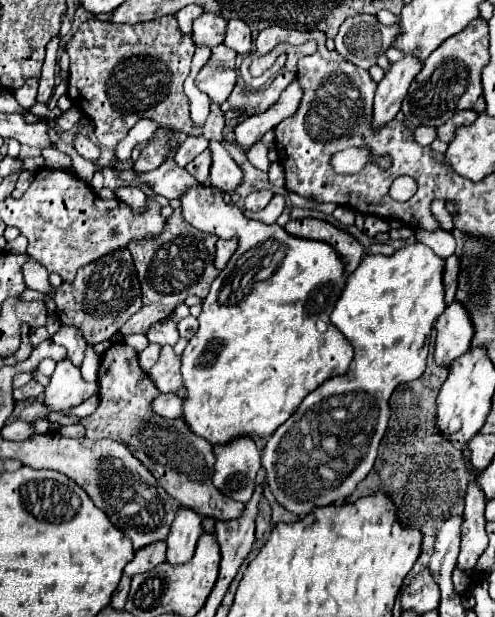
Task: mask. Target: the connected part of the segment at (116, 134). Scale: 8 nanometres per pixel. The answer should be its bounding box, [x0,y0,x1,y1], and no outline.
[66,16,202,152]

